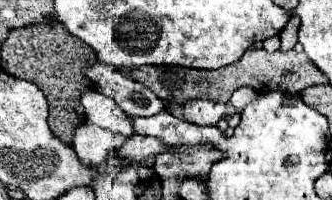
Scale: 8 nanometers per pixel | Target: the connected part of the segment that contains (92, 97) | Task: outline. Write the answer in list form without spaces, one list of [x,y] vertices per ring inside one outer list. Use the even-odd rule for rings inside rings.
[[[92,89],[86,94],[82,94],[80,102],[84,104],[86,120],[90,124],[96,124],[100,128],[108,128],[108,130],[124,134],[124,136],[132,134],[130,120],[126,116],[122,116],[124,112],[116,106],[114,100],[110,100],[107,96]]]

